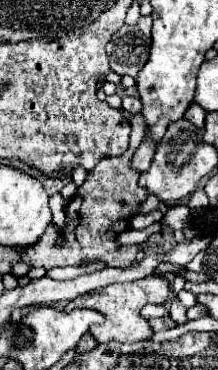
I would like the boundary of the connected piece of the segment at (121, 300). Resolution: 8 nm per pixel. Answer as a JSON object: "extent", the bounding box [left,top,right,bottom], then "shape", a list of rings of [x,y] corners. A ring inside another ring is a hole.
{"extent":[64,276,170,342],"shape":[[[146,276],[142,280],[134,280],[134,282],[124,282],[124,284],[110,284],[98,290],[92,290],[84,296],[78,296],[76,300],[68,302],[64,308],[92,308],[98,310],[100,314],[104,314],[104,324],[102,326],[92,326],[90,334],[98,340],[98,342],[110,342],[110,340],[118,340],[118,342],[138,342],[138,340],[148,340],[154,332],[150,328],[150,324],[140,316],[140,310],[146,304],[164,304],[170,298],[170,284],[166,278],[162,276]]]}

